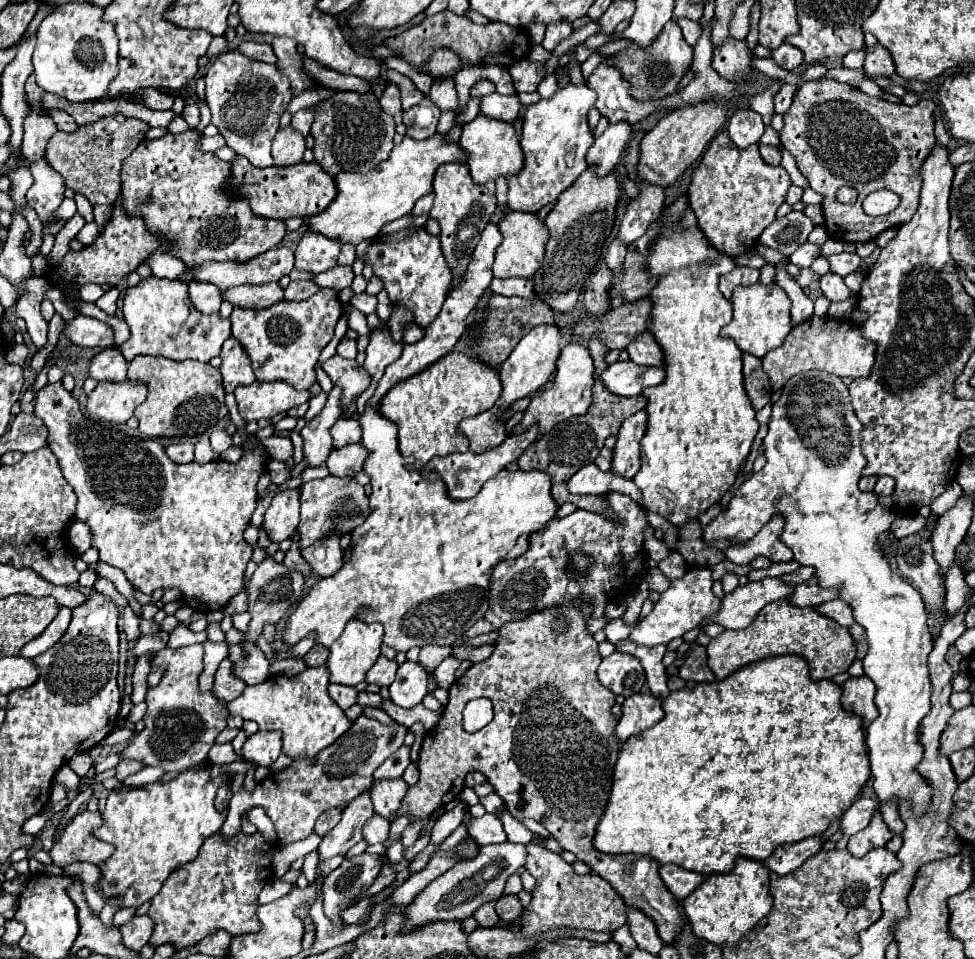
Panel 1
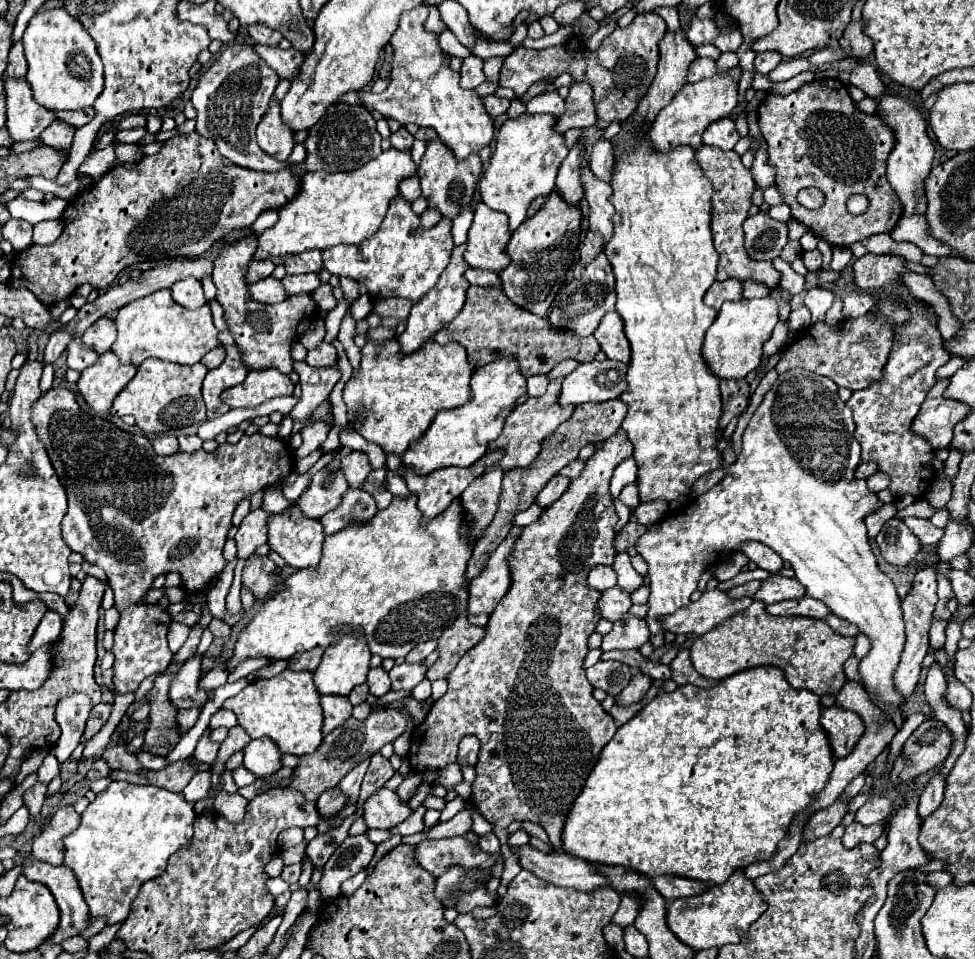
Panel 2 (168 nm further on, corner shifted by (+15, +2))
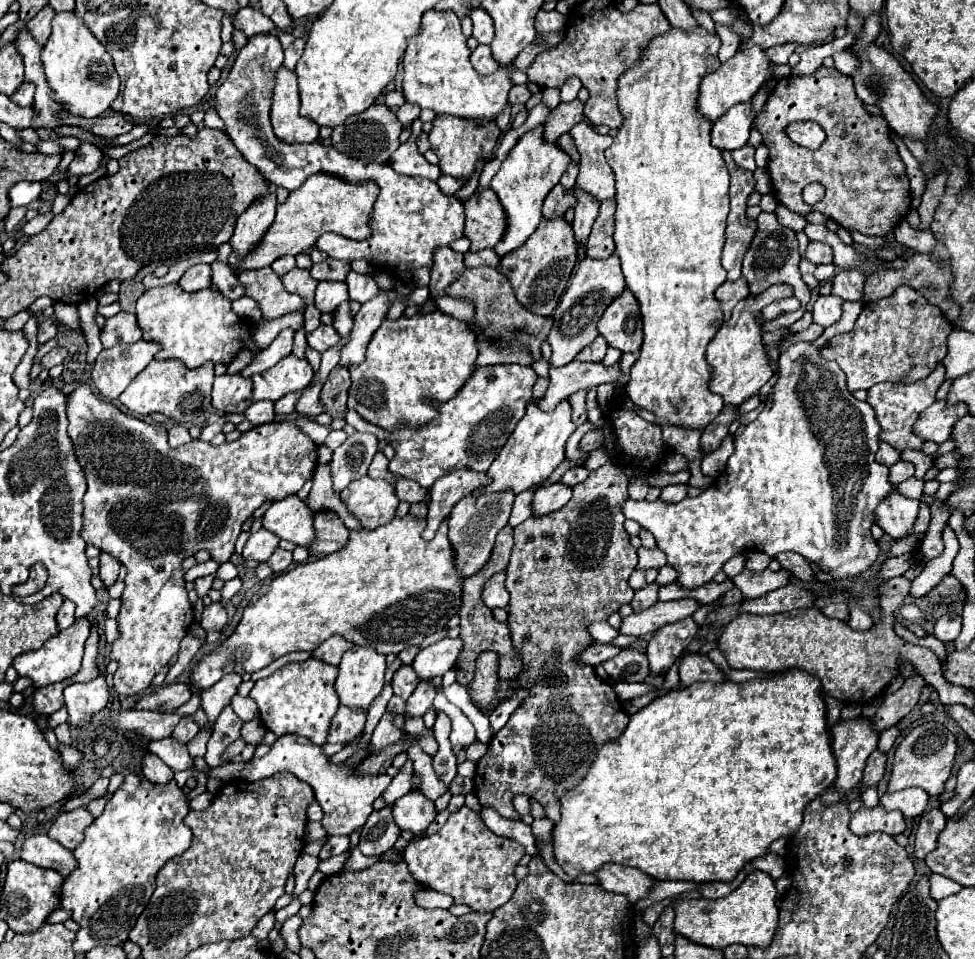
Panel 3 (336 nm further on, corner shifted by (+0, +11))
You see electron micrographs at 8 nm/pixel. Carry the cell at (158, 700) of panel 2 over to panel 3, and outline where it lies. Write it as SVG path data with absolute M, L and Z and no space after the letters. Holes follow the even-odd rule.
M212 602L210 606L204 608L200 618L200 626L204 630L222 630L224 624L226 624L226 610L220 602Z

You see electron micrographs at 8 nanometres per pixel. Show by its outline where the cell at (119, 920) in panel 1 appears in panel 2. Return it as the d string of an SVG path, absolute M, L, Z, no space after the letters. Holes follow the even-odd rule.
M106 917L92 918L89 927L83 931L82 937L86 940L101 932L106 927Z

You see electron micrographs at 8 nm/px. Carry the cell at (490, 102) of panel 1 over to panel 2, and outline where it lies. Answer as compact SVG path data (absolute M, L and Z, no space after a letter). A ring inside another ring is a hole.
M487 95L487 97L483 97L483 105L485 105L485 109L491 117L497 117L497 115L503 115L509 109L509 99Z

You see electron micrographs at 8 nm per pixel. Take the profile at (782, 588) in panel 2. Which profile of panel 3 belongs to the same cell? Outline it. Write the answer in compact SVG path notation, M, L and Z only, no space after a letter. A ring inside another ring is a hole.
M744 568L740 574L732 576L730 580L742 592L744 598L758 598L770 590L776 590L776 588L788 584L788 572L784 568L778 572L772 572L770 568L766 568L762 572L752 572L752 570Z

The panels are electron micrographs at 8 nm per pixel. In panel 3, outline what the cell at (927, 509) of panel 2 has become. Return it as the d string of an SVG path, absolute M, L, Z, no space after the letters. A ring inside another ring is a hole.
M794 342L790 344L786 350L780 352L780 358L778 358L778 366L780 366L780 376L772 388L772 394L770 394L770 400L768 400L768 406L766 406L766 412L760 412L758 418L754 422L750 422L742 434L734 440L734 454L728 458L728 464L726 464L726 470L714 480L714 484L710 488L706 488L700 496L696 498L684 498L676 504L670 504L670 502L662 502L660 498L654 500L654 502L648 502L648 500L632 500L628 498L624 504L622 504L622 514L626 518L632 518L636 520L642 528L650 530L656 538L656 544L658 548L662 548L668 556L668 564L674 566L678 570L678 582L692 590L692 588L698 588L706 582L712 580L712 576L722 568L722 564L732 558L734 554L740 554L744 552L746 548L748 550L760 550L760 552L766 552L768 556L776 556L780 552L796 552L800 556L804 556L808 562L812 564L818 564L822 572L828 572L830 576L834 576L836 580L842 580L842 578L856 578L858 572L864 572L868 570L878 554L880 554L880 546L878 542L870 536L870 526L874 524L874 508L880 504L880 500L884 500L890 492L890 482L888 482L888 468L886 466L880 466L876 460L874 460L874 454L878 450L878 432L880 432L880 426L876 424L874 420L874 412L872 408L868 408L868 402L860 402L856 400L848 388L846 388L846 376L844 372L840 370L840 366L836 362L828 362L822 358L820 354L820 348L812 346L810 342Z

